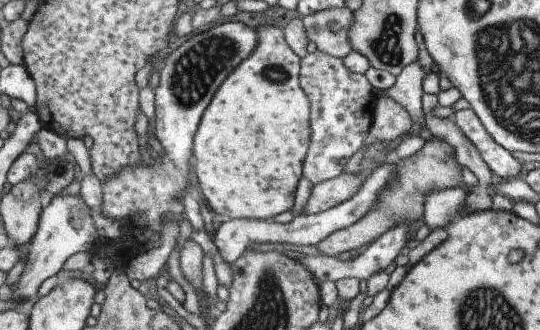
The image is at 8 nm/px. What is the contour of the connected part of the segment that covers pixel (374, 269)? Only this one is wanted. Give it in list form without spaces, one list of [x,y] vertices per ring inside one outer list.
[[[401,222],[398,226],[386,231],[386,234],[383,234],[378,240],[368,245],[368,249],[363,253],[360,255],[355,254],[351,261],[338,261],[338,259],[334,257],[323,254],[318,256],[314,255],[314,257],[312,257],[312,255],[302,255],[296,261],[305,269],[308,269],[319,283],[326,281],[340,283],[345,280],[359,281],[361,279],[367,281],[369,278],[372,278],[375,274],[382,272],[388,267],[388,265],[400,255],[400,251],[402,251],[404,247],[407,247],[406,243],[408,243],[410,224],[410,222]]]

